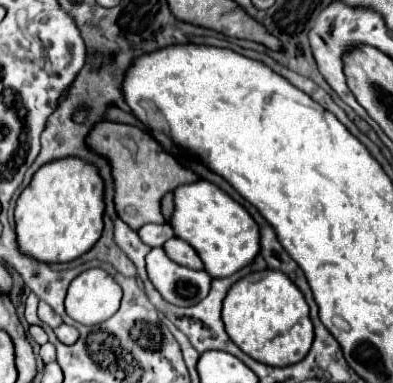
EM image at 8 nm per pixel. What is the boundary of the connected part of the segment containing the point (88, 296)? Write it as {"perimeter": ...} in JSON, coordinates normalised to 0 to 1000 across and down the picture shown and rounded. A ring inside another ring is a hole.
{"perimeter":[[[229,700],[198,715],[168,773],[168,815],[204,846],[254,846],[305,804],[310,752],[260,700]]]}

